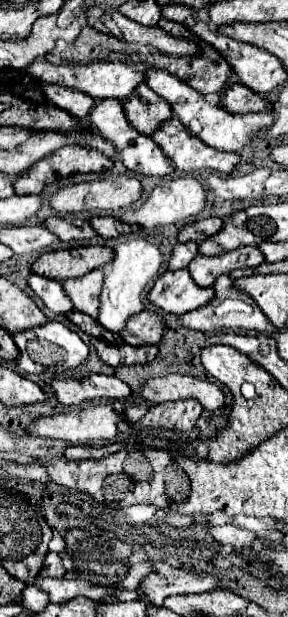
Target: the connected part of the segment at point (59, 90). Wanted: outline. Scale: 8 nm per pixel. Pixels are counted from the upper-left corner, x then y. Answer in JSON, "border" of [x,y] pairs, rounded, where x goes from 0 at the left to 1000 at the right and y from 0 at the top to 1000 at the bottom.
{"border":[[[149,138],[149,151],[163,164],[267,193],[288,193],[309,183],[309,173],[323,173],[323,160],[309,154],[219,138]]]}

